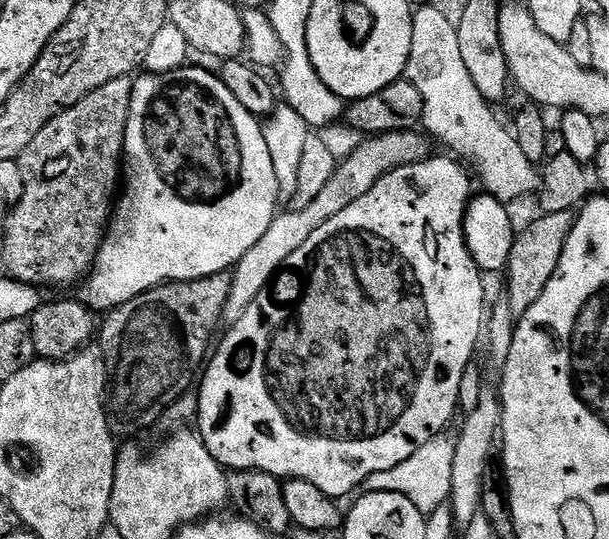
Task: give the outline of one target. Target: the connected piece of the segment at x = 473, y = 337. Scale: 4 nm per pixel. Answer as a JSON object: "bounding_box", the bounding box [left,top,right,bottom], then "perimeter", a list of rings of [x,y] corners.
{"bounding_box":[195,155,487,499],"perimeter":[[[430,155],[424,161],[404,165],[387,175],[383,175],[383,179],[379,179],[379,183],[375,183],[375,187],[371,187],[371,191],[367,191],[367,195],[355,199],[355,203],[351,203],[351,207],[347,207],[344,211],[339,211],[339,215],[335,215],[335,219],[327,219],[327,223],[323,223],[323,227],[319,227],[319,231],[315,231],[315,235],[311,235],[311,239],[307,239],[307,243],[303,243],[303,247],[299,247],[299,251],[295,251],[295,255],[291,255],[291,259],[287,259],[287,263],[281,266],[281,270],[273,276],[269,286],[258,295],[255,303],[251,303],[251,307],[247,307],[247,311],[243,311],[243,319],[232,322],[228,326],[229,334],[222,339],[221,346],[219,346],[219,341],[216,346],[216,349],[218,348],[217,354],[215,354],[215,349],[215,352],[208,358],[207,364],[204,366],[203,374],[205,373],[205,378],[201,381],[201,389],[198,388],[196,390],[197,419],[195,422],[195,429],[201,438],[201,442],[205,444],[207,451],[211,451],[211,455],[226,470],[258,469],[278,479],[298,477],[307,483],[315,483],[315,487],[319,487],[319,491],[323,491],[327,496],[334,499],[342,499],[341,497],[347,496],[348,493],[354,492],[353,494],[356,494],[364,486],[365,480],[371,475],[379,475],[379,471],[391,471],[391,467],[399,467],[399,463],[411,459],[411,455],[415,455],[415,451],[419,451],[419,447],[423,447],[423,443],[431,443],[431,439],[442,436],[448,430],[445,428],[448,427],[449,420],[452,419],[453,413],[456,414],[458,412],[459,383],[462,382],[463,371],[466,370],[469,361],[478,352],[481,326],[487,316],[485,285],[481,282],[483,273],[479,270],[478,262],[466,245],[464,233],[465,211],[470,203],[471,194],[474,192],[474,178],[471,173],[471,178],[469,178],[468,171],[464,169],[466,166],[460,160],[454,159],[452,156],[449,157]]]}

